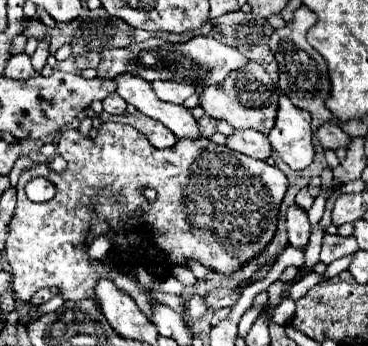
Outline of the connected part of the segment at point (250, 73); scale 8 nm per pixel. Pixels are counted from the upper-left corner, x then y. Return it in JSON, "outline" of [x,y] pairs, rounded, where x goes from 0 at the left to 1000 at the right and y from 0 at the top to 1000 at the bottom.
{"outline":[[[677,179],[666,202],[622,214],[622,225],[601,249],[557,249],[546,266],[546,312],[563,324],[563,335],[611,347],[644,376],[688,370],[715,387],[731,387],[758,318],[758,266],[720,197],[698,179]]]}

